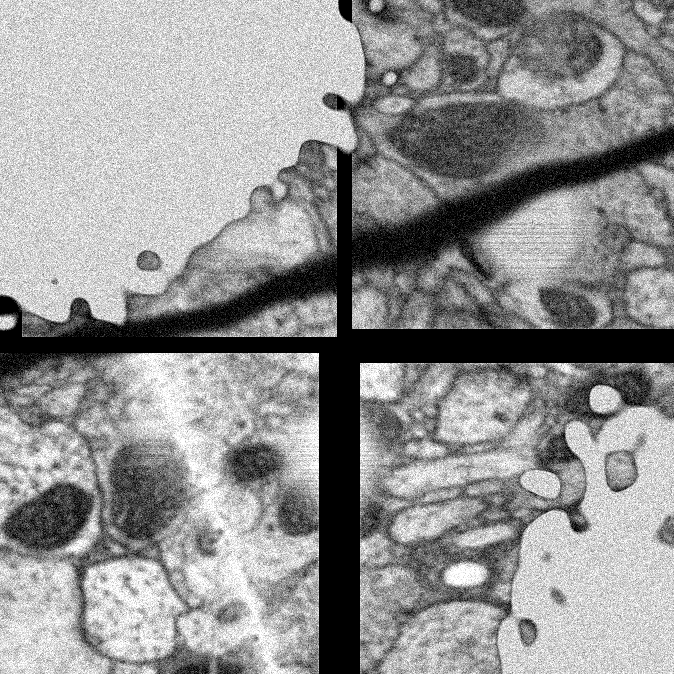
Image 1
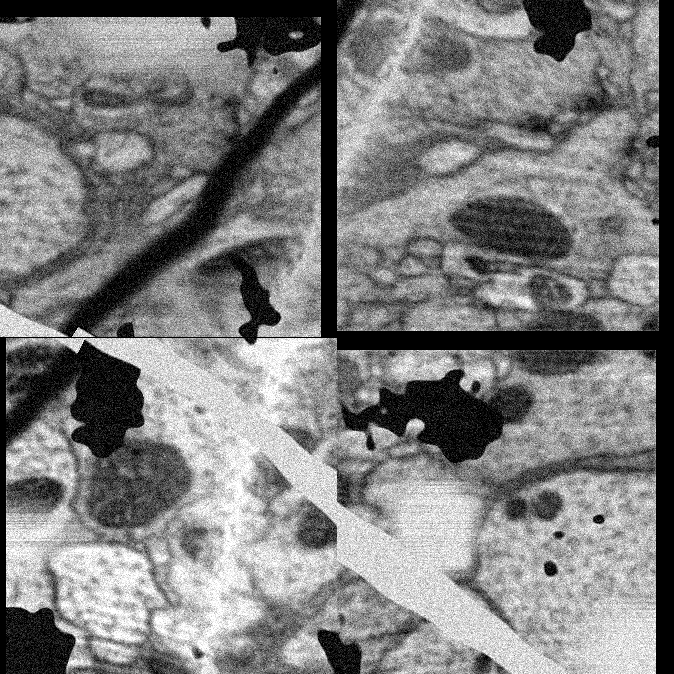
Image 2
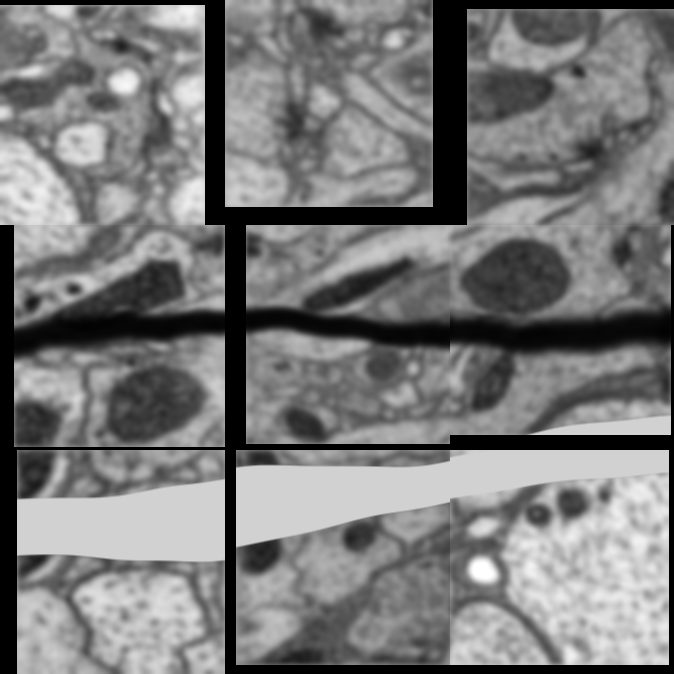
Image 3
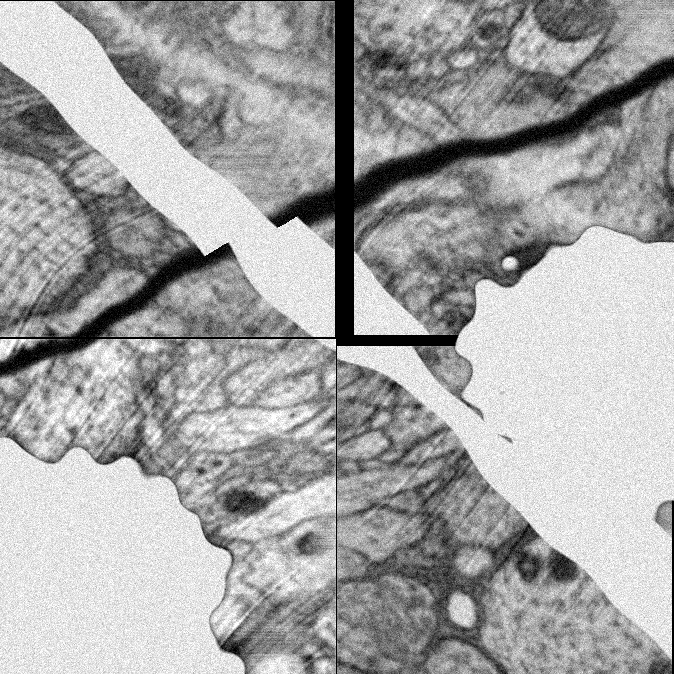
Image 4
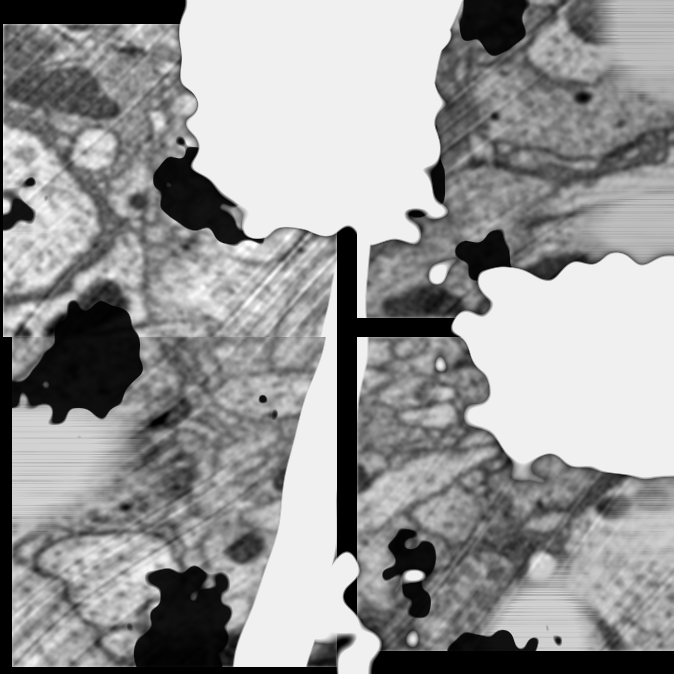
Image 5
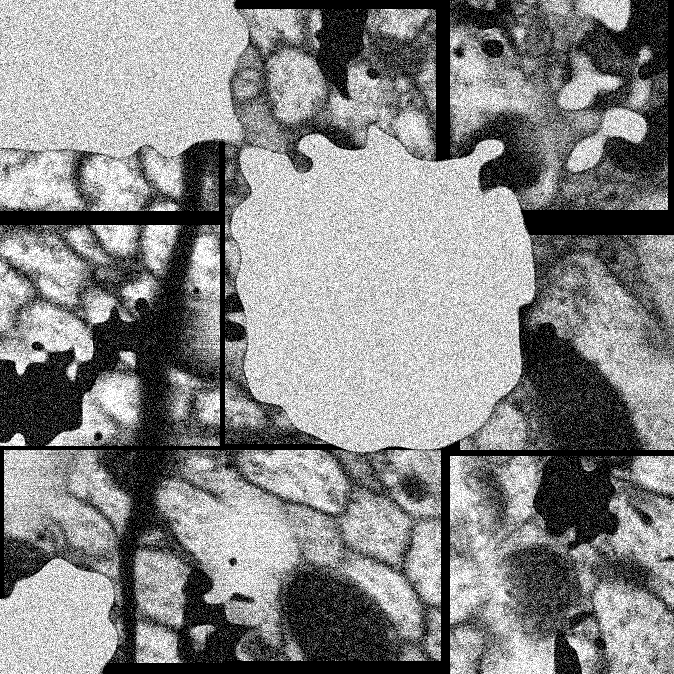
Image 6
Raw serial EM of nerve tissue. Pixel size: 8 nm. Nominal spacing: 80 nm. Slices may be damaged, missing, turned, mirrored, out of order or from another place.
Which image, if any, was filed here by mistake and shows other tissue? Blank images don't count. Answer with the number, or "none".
6

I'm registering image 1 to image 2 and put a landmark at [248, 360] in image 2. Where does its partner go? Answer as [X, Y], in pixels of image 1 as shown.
[250, 360]

